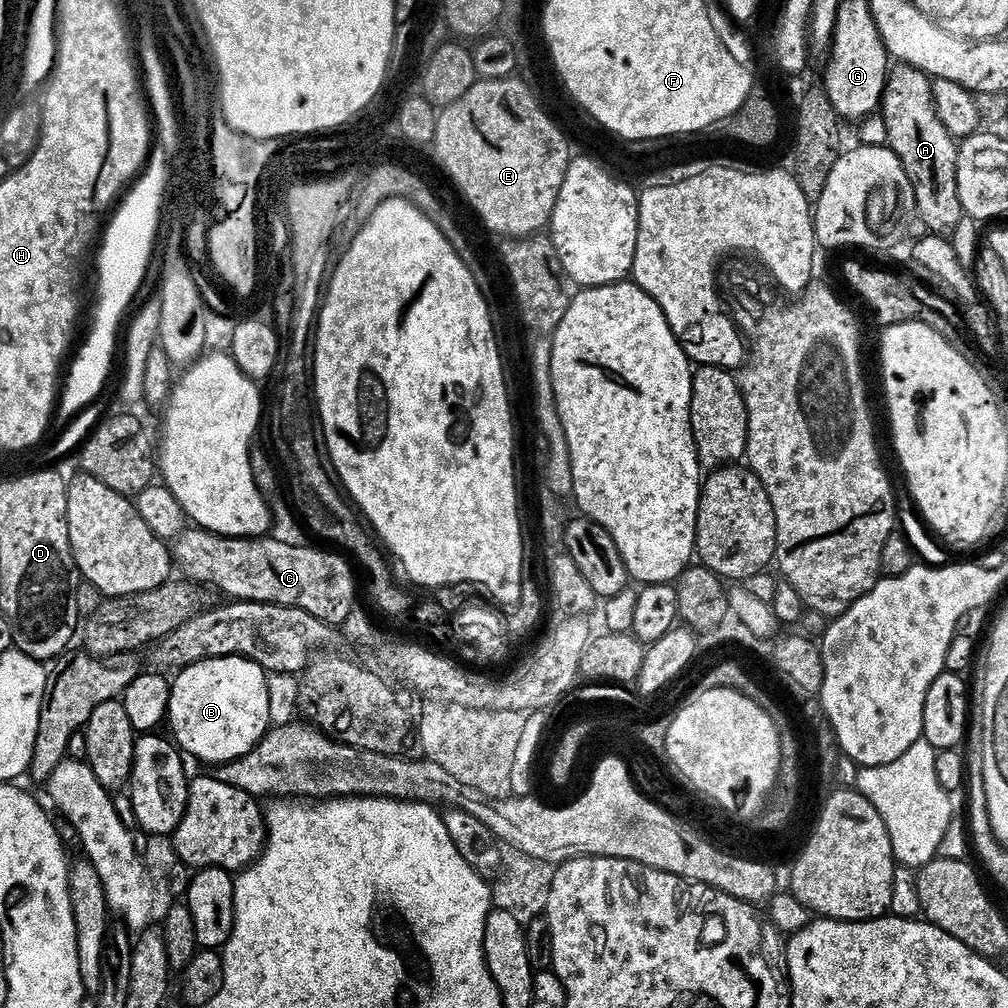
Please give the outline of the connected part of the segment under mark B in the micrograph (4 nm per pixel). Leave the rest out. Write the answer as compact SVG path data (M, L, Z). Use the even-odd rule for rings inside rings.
M223 656L179 669L171 681L166 721L167 727L172 727L171 739L189 757L197 756L208 764L223 766L241 760L256 749L273 723L268 680L263 666L244 656Z

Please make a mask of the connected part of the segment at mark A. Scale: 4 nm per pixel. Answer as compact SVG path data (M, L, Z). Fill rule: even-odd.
M896 66L884 87L882 122L888 131L887 147L898 154L916 191L916 211L929 233L952 234L965 217L958 198L958 144L942 126L934 106L932 80L917 68Z

